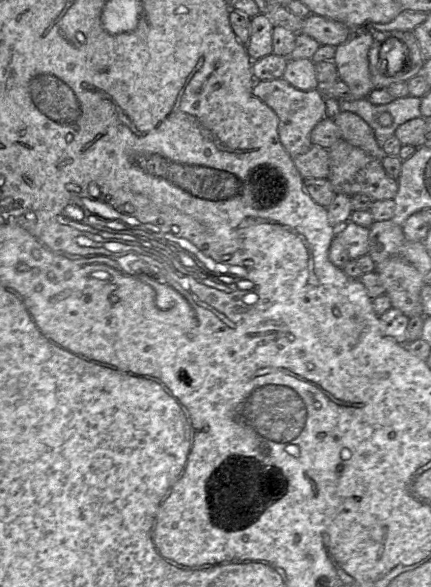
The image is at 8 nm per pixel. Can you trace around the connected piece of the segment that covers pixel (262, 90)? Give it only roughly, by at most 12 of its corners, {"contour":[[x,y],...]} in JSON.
{"contour":[[284,78],[256,80],[254,94],[278,116],[292,158],[312,146],[326,117],[321,89]]}

